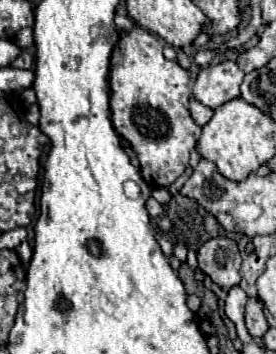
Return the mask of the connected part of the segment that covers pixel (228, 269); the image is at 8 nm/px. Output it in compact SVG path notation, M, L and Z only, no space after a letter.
M213 237L203 243L197 251L199 269L209 275L221 289L229 291L239 285L239 267L241 257L237 243L229 237Z

